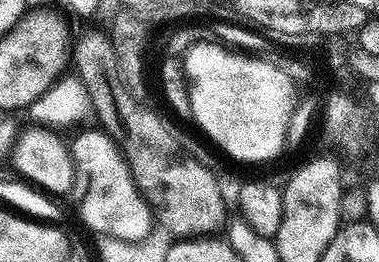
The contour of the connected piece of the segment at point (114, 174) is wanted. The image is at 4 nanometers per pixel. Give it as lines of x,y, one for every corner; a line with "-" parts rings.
94,129
83,131
69,142
71,160
75,163
75,169
81,182
83,178
83,199
79,202
79,218
92,230
92,235
106,234
109,237
116,237
117,240
141,243
153,229
151,207
135,187
131,169
123,158
123,151
102,129

